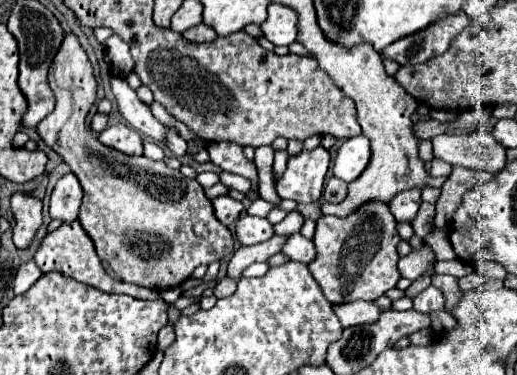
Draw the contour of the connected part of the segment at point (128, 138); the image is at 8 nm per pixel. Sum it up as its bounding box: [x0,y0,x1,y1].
[99,125,143,157]

